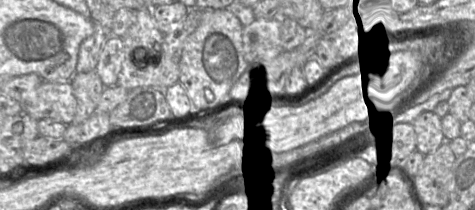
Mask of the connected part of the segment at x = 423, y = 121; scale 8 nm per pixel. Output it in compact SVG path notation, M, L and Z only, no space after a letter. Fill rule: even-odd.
M434 110L424 111L415 119L417 150L429 154L446 140L442 132L442 118Z

